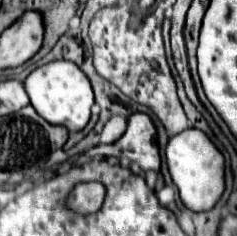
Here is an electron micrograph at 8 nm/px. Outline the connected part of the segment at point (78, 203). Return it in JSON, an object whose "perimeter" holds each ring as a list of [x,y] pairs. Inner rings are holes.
{"perimeter":[[[83,182],[77,184],[69,196],[69,208],[79,214],[93,214],[101,208],[105,188],[101,182]]]}

